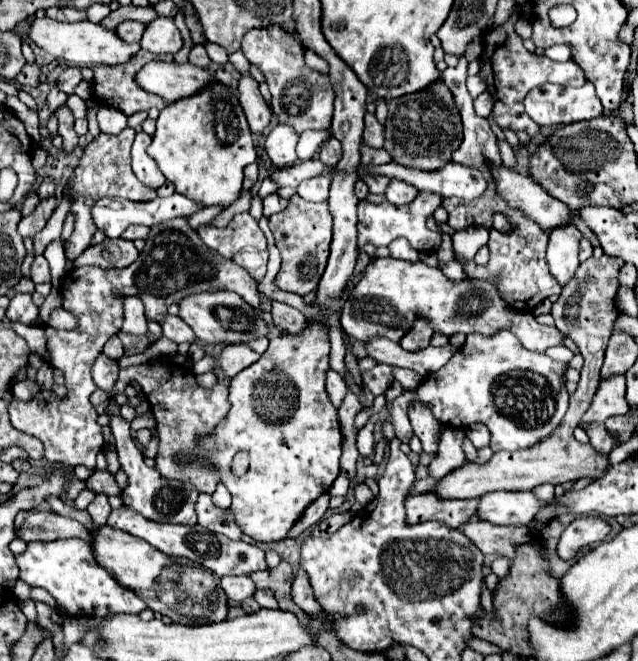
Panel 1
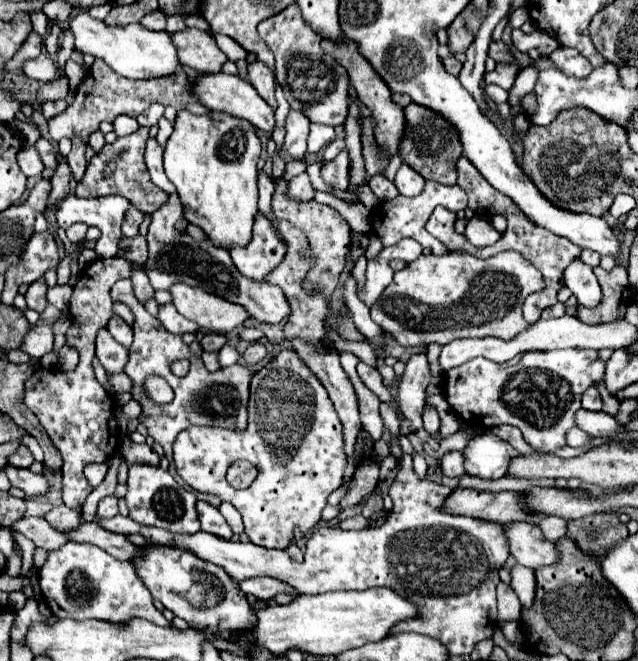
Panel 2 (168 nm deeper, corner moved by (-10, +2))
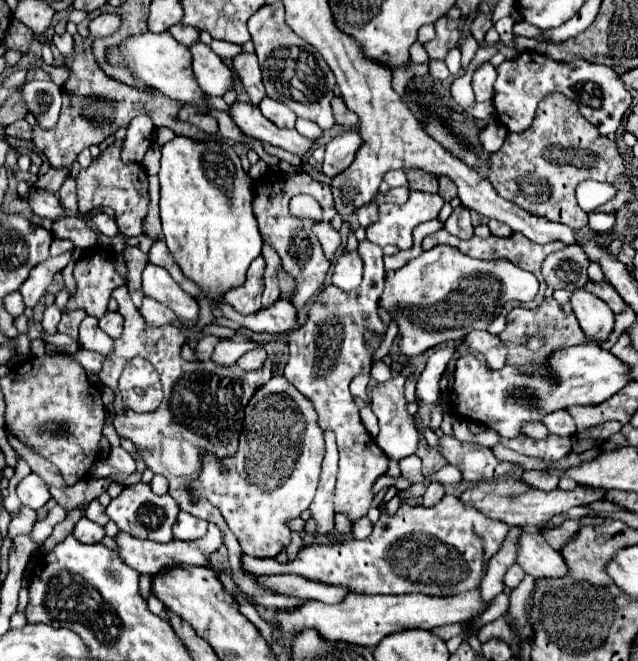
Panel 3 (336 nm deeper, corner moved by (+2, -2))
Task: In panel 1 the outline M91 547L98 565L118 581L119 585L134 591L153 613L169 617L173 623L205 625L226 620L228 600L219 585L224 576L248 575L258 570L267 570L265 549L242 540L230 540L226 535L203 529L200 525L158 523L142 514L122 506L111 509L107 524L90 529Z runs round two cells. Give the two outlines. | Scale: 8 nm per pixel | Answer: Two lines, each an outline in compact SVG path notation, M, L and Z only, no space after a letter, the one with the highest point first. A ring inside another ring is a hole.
M122 506L119 509L111 509L107 525L110 525L113 529L119 529L121 532L130 533L135 537L141 537L152 547L158 549L158 552L167 556L182 557L193 561L194 564L200 564L203 568L209 569L211 573L216 574L218 578L248 575L258 570L267 570L265 549L262 545L253 545L242 540L230 540L226 535L203 529L197 524L190 526L158 523L158 521L146 519L146 517L134 511L134 509L130 509L130 507Z
M97 525L90 529L91 547L98 565L118 581L119 585L134 591L138 597L141 597L153 613L169 617L173 623L187 625L205 625L208 623L217 623L226 620L228 613L228 600L223 592L222 586L219 585L220 578L211 573L209 569L203 568L200 564L194 564L193 561L182 557L171 557L164 553L158 552L158 549L152 547L141 537L135 537L130 533L113 529L110 525Z

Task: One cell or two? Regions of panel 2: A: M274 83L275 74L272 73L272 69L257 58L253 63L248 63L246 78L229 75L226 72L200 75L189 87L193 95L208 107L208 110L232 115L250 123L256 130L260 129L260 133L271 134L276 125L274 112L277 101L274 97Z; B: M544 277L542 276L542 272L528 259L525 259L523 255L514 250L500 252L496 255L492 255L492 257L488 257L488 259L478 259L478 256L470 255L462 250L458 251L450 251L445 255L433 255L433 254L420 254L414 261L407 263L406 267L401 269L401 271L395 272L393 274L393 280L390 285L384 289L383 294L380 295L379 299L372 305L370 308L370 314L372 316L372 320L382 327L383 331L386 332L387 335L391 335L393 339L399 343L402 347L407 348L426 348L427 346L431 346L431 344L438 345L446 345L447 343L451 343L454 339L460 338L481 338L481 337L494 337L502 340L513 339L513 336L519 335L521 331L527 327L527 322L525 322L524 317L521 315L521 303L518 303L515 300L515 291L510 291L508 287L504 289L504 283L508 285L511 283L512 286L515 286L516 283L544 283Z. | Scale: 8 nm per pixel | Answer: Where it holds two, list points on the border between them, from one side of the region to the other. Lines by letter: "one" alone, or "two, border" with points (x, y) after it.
A: two, border (246, 78), (259, 96), (274, 109)
B: one

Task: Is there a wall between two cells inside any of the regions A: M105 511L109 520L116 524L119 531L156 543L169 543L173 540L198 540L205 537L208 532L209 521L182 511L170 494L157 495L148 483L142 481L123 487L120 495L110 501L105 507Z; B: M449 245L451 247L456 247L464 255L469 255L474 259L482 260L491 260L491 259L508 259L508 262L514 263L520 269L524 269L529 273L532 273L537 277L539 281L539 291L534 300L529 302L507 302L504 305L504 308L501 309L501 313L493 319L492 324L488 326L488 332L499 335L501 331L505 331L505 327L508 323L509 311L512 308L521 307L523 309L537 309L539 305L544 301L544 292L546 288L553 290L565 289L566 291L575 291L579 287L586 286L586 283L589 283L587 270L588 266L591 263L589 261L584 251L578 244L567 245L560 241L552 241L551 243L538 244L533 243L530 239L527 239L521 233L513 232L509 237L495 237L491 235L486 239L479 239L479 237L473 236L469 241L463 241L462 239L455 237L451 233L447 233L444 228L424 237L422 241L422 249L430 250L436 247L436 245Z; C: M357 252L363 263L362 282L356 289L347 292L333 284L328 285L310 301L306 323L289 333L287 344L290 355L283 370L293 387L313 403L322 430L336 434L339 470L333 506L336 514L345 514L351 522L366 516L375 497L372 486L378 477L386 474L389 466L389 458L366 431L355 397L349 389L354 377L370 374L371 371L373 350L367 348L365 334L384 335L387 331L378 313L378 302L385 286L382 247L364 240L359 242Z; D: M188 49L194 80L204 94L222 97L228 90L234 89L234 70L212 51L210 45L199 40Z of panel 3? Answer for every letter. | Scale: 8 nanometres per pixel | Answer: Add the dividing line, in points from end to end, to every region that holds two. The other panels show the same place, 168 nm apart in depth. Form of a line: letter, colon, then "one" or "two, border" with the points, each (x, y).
A: two, border (181, 510), (171, 527), (173, 539)
B: two, border (568, 246), (553, 251), (543, 261), (541, 275), (548, 286)
C: one
D: one

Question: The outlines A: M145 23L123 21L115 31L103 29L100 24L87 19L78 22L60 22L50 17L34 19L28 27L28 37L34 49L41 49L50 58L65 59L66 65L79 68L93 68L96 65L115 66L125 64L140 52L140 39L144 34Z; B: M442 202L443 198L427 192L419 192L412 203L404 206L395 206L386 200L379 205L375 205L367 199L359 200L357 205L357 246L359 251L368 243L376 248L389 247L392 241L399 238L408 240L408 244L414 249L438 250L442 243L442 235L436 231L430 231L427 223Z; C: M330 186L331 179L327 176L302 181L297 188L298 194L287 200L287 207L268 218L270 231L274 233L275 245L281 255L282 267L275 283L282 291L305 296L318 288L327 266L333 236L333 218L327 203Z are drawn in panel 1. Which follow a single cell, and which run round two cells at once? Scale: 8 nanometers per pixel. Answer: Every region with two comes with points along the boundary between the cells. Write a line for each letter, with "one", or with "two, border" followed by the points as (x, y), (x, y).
A: two, border (115, 31), (115, 34), (126, 43), (138, 43)
B: one
C: two, border (297, 195), (305, 200), (326, 201)

